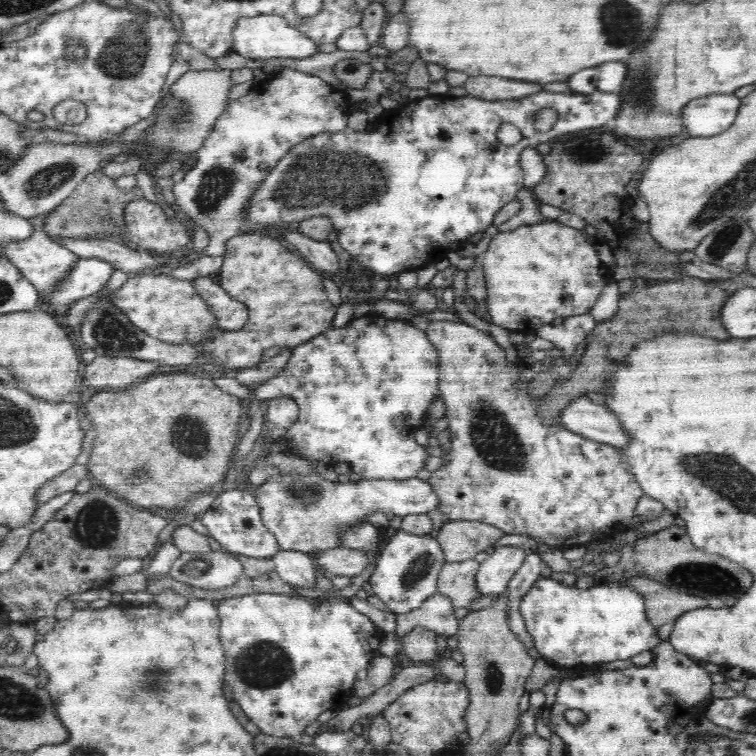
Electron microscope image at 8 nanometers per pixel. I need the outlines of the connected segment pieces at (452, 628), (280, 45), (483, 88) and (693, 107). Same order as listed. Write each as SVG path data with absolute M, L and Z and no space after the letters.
M436 592L417 609L395 616L394 634L401 640L416 626L422 626L446 636L457 634L459 619L454 615L454 610L450 597Z
M260 14L240 18L232 30L232 50L246 58L310 58L318 54L318 44L304 35L302 30L290 26L284 17Z
M472 76L463 84L463 87L468 95L488 101L512 100L542 91L540 84L506 80L496 76Z
M712 94L692 102L694 104L686 104L686 110L680 112L680 123L684 123L684 132L691 137L716 136L728 130L740 108L740 98L734 94Z

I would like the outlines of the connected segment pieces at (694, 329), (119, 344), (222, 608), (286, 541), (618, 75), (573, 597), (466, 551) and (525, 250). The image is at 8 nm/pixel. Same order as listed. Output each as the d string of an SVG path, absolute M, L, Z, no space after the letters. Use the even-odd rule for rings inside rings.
M684 276L680 280L657 280L654 285L645 285L634 280L634 288L630 293L622 293L618 312L610 320L596 323L588 335L587 352L582 354L577 367L566 382L557 382L544 396L540 404L539 415L545 422L554 422L562 410L570 404L570 400L578 396L591 395L596 398L600 392L606 392L610 386L610 378L617 366L630 354L630 350L640 340L650 340L650 336L658 336L664 332L684 332L698 334L716 340L728 340L728 332L720 322L722 304L740 288L740 281L732 278L722 280L704 280ZM672 306L670 314L656 314L660 308ZM662 320L664 322L652 322Z
M120 269L114 270L114 274L110 276L108 284L104 284L98 292L96 292L96 306L92 306L84 318L84 322L80 324L77 335L81 337L82 347L84 349L92 349L97 356L108 356L112 358L135 358L136 360L146 360L155 362L164 366L190 366L203 361L202 349L200 345L190 344L170 344L169 342L161 342L146 332L134 326L127 316L114 304L109 301L109 296L118 290L130 277L131 274Z
M254 593L221 600L217 609L221 620L219 639L225 652L226 684L232 688L234 700L242 706L246 716L270 736L298 738L322 712L341 710L354 696L356 674L377 656L370 646L374 646L374 642L378 644L380 634L372 620L356 611L348 599L336 595L318 599L314 604L306 597Z
M283 474L274 475L261 486L250 489L258 501L262 522L277 538L281 550L296 550L312 555L341 548L340 534L344 528L350 528L356 522L368 522L368 516L374 512L403 517L407 514L424 514L439 505L434 488L417 477L402 481L361 479L359 482L342 484L329 482L320 475Z
M606 62L602 66L580 70L578 74L568 78L568 86L580 94L592 92L616 92L620 90L626 76L626 64L622 62Z
M542 575L524 594L520 600L519 611L526 629L531 634L534 646L542 658L553 663L558 668L570 669L576 665L591 665L614 660L626 660L644 650L650 650L661 641L657 635L657 627L650 624L646 617L644 597L638 591L624 585L622 580L611 582L596 582L587 589L578 589L576 585L566 586L556 582L550 575Z
M450 520L434 533L446 556L446 563L464 563L486 551L504 535L504 531L494 525L465 520Z
M556 220L542 221L533 225L522 225L512 231L500 231L493 235L489 246L482 253L486 287L486 307L492 324L524 335L535 332L541 326L551 324L554 318L568 318L575 314L588 314L592 310L602 288L614 274L608 266L598 259L598 253L584 237L582 232L558 223ZM548 256L566 256L572 258L548 258ZM600 288L600 290L598 290Z

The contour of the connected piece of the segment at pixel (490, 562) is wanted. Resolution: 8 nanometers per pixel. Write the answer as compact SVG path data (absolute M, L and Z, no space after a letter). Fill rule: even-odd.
M502 546L495 548L495 552L481 563L475 576L475 584L476 587L480 589L480 593L484 596L506 593L509 580L525 562L526 556L526 552L516 546Z

